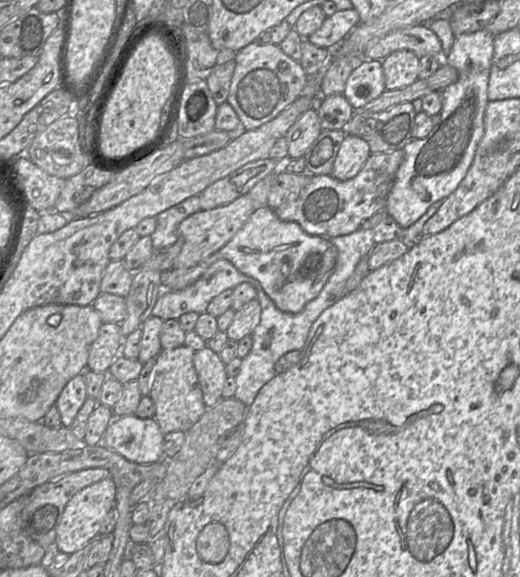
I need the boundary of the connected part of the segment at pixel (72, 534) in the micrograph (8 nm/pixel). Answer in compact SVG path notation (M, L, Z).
M112 478L100 480L77 492L66 504L56 529L54 545L58 551L71 555L99 537L99 530L107 513L114 509L116 493L117 486Z

